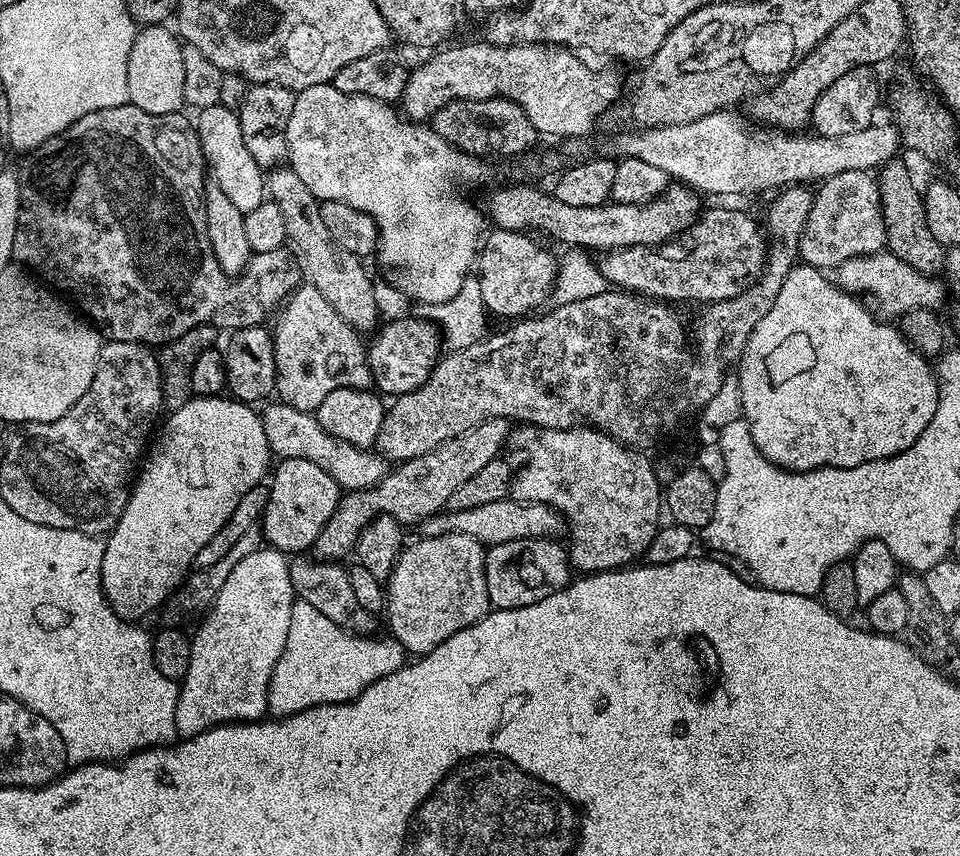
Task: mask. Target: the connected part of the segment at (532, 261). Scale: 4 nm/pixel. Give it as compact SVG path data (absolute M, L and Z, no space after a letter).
M496 228L487 233L482 247L478 253L478 279L482 286L482 302L489 313L496 316L512 316L511 318L524 318L529 315L531 308L539 306L543 300L549 299L557 274L557 257L552 257L540 244L531 240L531 235L523 231Z

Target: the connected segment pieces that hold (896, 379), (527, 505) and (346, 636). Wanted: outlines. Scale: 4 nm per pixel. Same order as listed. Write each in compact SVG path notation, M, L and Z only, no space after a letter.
M803 262L797 263L796 267L790 270L790 274L786 274L786 282L782 282L782 290L778 290L778 298L774 298L774 306L770 306L766 318L762 318L758 326L754 326L750 338L744 343L743 353L738 361L740 408L744 411L741 412L742 419L748 424L750 434L754 438L754 446L758 446L760 453L772 464L777 464L779 468L786 468L790 472L809 472L815 468L853 468L866 462L890 458L911 446L922 434L922 430L930 426L930 418L934 418L934 410L938 410L936 374L929 357L922 355L900 333L895 323L877 318L863 299L857 298L851 292L845 292L829 277L828 281L824 276L827 275L819 268L811 268Z
M505 498L498 502L489 502L487 506L474 506L474 510L441 510L435 516L423 521L424 536L441 536L457 532L470 534L472 538L485 546L514 542L515 540L543 540L559 537L559 532L566 528L562 513L548 504L539 504L529 500Z
M297 599L290 614L290 634L286 634L286 650L278 658L278 666L268 687L268 712L273 717L293 716L323 704L344 704L354 700L366 686L394 674L406 663L404 647L398 640L372 640L371 635L358 636L340 628L326 614L314 610L310 602Z

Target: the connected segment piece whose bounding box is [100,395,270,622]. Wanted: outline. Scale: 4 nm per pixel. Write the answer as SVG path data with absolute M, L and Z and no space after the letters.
M223 395L189 398L169 415L172 417L168 421L163 421L164 429L162 424L160 437L158 432L135 477L122 514L107 533L100 575L104 596L108 605L129 622L139 621L139 616L154 611L160 603L161 607L171 597L195 565L198 550L222 530L230 514L234 514L234 506L263 481L260 479L264 471L265 476L269 471L270 453L261 413L255 412L251 403L224 399Z

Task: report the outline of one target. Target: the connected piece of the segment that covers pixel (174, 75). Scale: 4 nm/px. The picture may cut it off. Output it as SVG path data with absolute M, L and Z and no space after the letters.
M168 26L141 27L134 38L128 63L130 103L155 116L180 112L185 107L182 81L182 44L177 33Z

